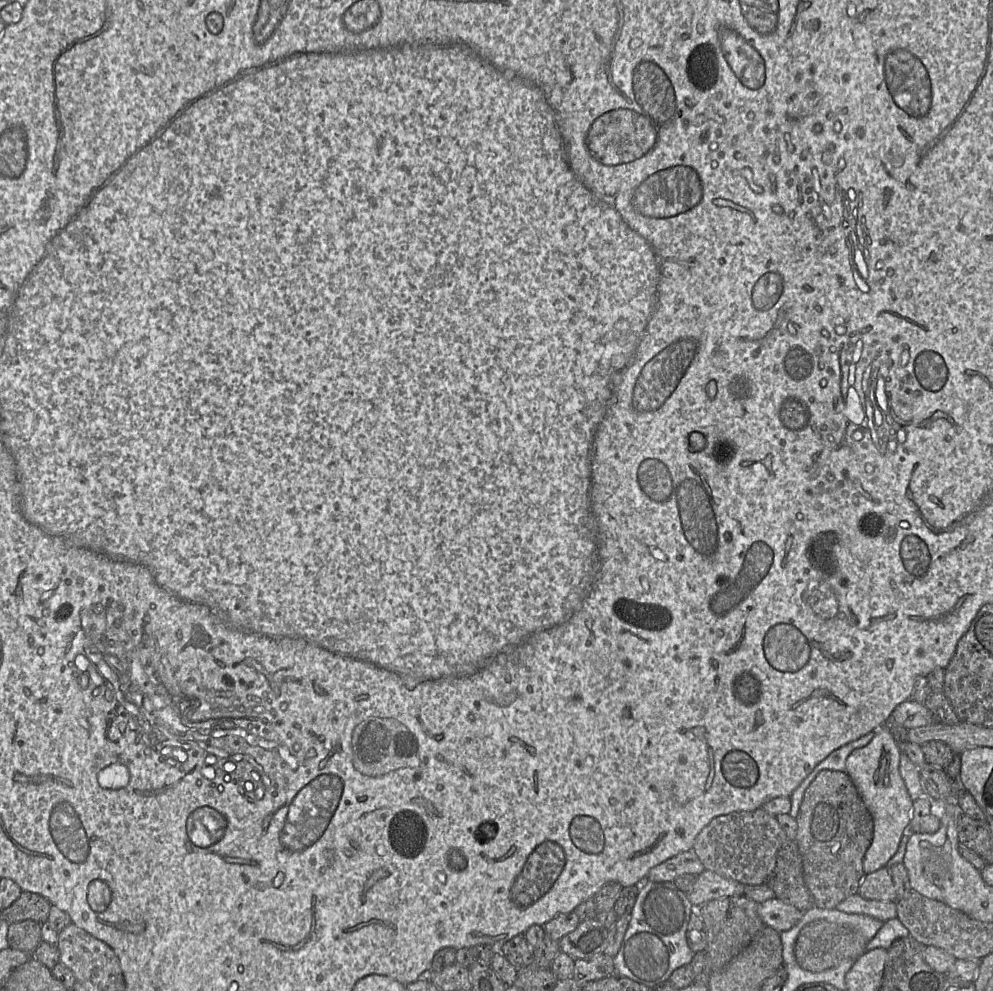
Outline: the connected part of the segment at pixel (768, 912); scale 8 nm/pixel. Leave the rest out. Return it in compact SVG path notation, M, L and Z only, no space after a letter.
M777 898L759 903L758 913L765 924L777 932L788 931L802 918L804 912Z

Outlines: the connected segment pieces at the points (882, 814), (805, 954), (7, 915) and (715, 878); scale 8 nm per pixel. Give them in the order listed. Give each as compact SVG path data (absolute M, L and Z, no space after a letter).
M879 727L875 730L874 738L864 747L853 750L846 759L846 773L849 775L873 819L873 838L863 859L863 870L869 874L887 866L895 855L903 833L910 828L913 800L899 772L901 747L896 742L888 728Z
M814 921L799 933L795 944L798 965L810 972L822 972L839 965L847 959L858 959L866 952L868 941L859 933L841 925L826 921Z
M22 891L15 902L1 911L1 919L9 924L25 920L43 924L48 920L51 906L50 901L44 896L35 892Z
M705 870L699 874L692 889L685 893L694 907L725 897L744 896L746 885Z

